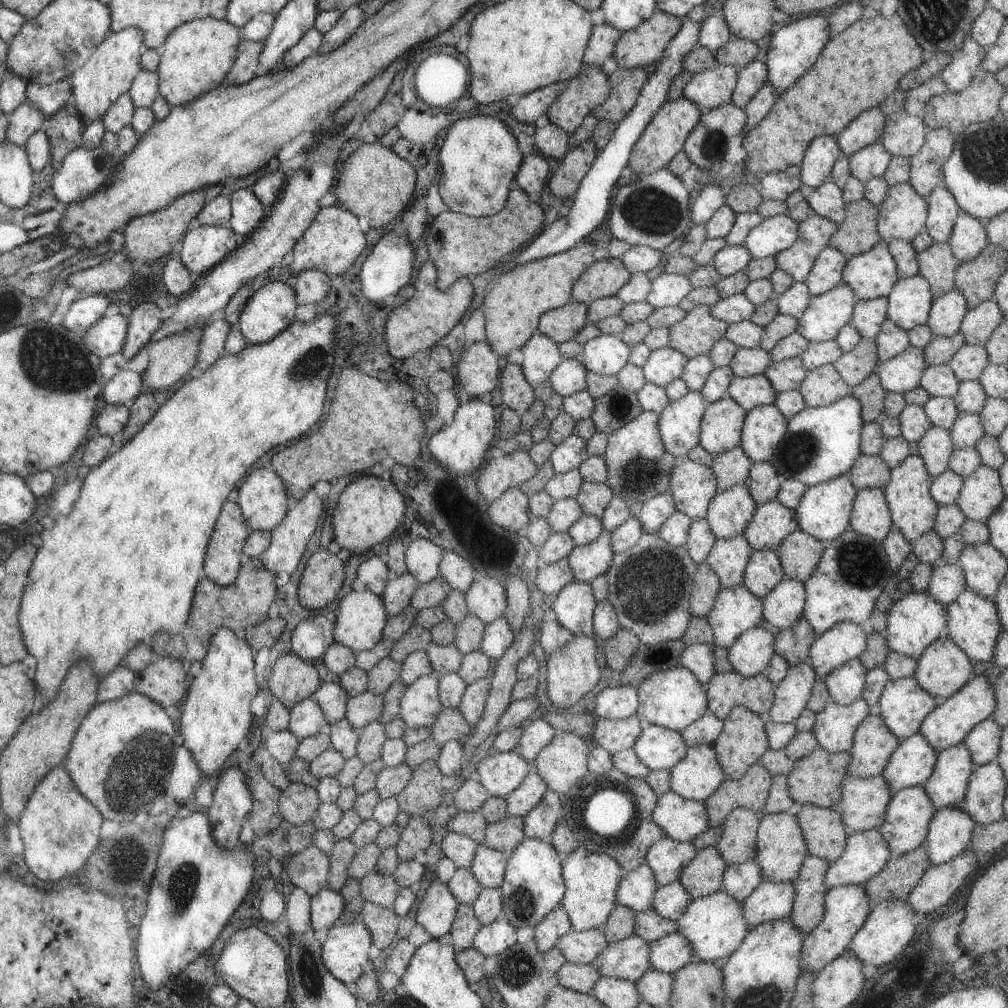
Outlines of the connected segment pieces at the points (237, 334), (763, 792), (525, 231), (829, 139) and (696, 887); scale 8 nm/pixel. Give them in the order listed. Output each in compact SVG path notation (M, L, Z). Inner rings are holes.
M266 280L265 284L247 300L239 313L236 324L231 325L227 340L223 345L223 353L225 355L239 354L243 348L247 348L248 344L265 344L273 340L295 320L293 310L296 306L294 292L286 282Z
M752 764L738 779L724 777L723 782L703 801L709 827L720 827L733 809L760 812L767 798L772 776L762 766Z
M519 189L509 191L503 208L485 218L465 216L449 210L437 214L430 219L423 232L427 258L436 268L435 288L442 291L458 278L491 270L501 262L503 256L531 242L541 230L543 220L544 214L539 204L529 200L529 196Z
M819 136L811 140L797 165L797 180L804 191L817 188L822 182L827 181L829 171L838 155L841 155L841 152L838 152L835 136Z
M714 847L697 851L693 860L681 870L678 881L692 899L698 899L718 890L727 864Z

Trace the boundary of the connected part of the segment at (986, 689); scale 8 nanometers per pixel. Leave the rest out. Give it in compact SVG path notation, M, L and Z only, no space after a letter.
M989 673L975 675L969 682L963 684L955 694L938 702L935 708L923 718L918 732L935 752L938 753L949 746L959 744L975 724L987 719L995 710L995 694L990 681L991 674Z

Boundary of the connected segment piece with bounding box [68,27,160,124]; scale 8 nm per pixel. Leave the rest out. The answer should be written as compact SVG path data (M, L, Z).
M133 27L107 33L101 44L95 48L95 52L91 52L89 58L70 74L68 77L71 85L70 101L84 124L101 120L111 104L121 94L127 92L131 81L140 69L156 72L160 49L143 48L141 40L143 40L141 32Z

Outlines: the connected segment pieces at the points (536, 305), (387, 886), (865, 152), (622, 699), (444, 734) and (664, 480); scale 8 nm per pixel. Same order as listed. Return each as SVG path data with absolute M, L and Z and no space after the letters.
M580 240L563 252L504 270L487 285L484 301L478 308L484 313L484 334L491 352L507 356L511 350L520 349L533 336L541 314L570 301L573 283L593 264L591 254L595 247L590 241Z
M377 870L368 872L358 880L359 892L363 901L367 901L382 907L390 907L397 898L401 886L393 876L383 874Z
M879 141L868 144L848 156L850 176L862 183L882 176L891 157Z
M606 686L595 695L592 715L613 720L624 719L635 714L638 702L636 688Z
M441 707L435 722L431 724L430 737L439 745L449 741L462 741L471 732L471 727L461 716L459 709L448 709Z
M641 411L631 422L607 435L603 460L606 466L606 480L615 498L622 498L629 503L645 502L657 494L667 491L669 472L678 459L665 452L661 438L657 434L659 414L653 411Z

